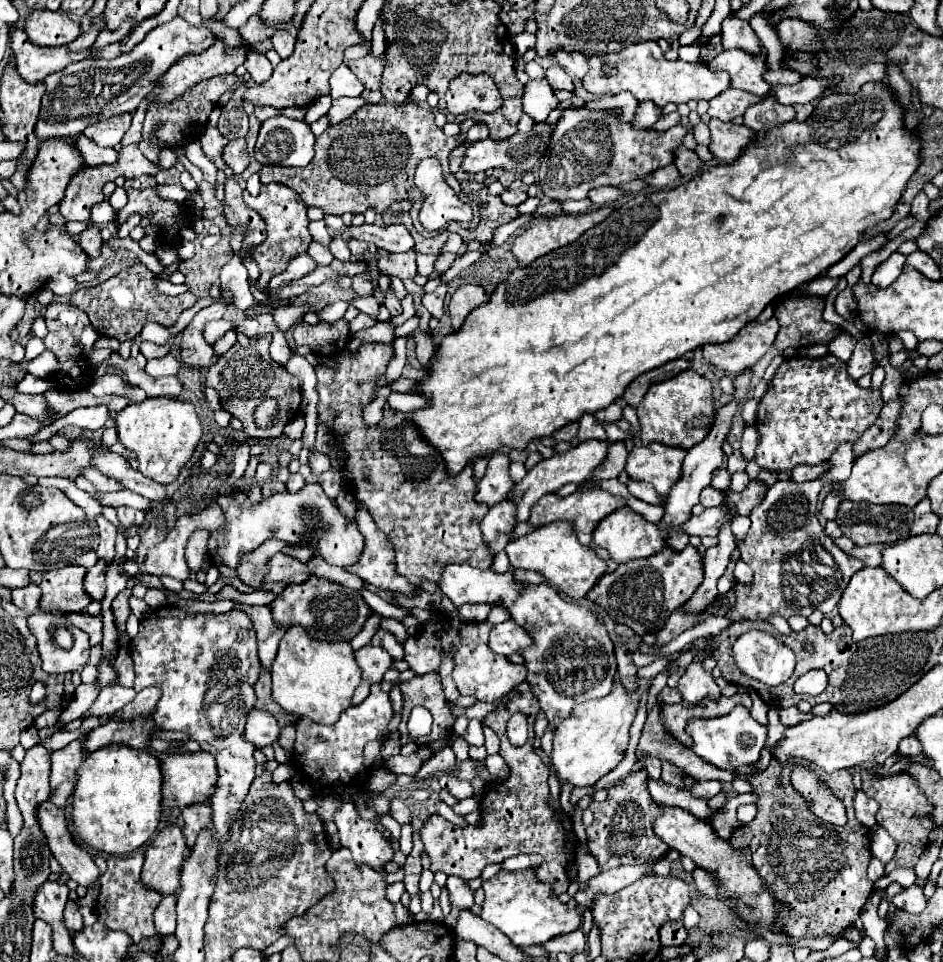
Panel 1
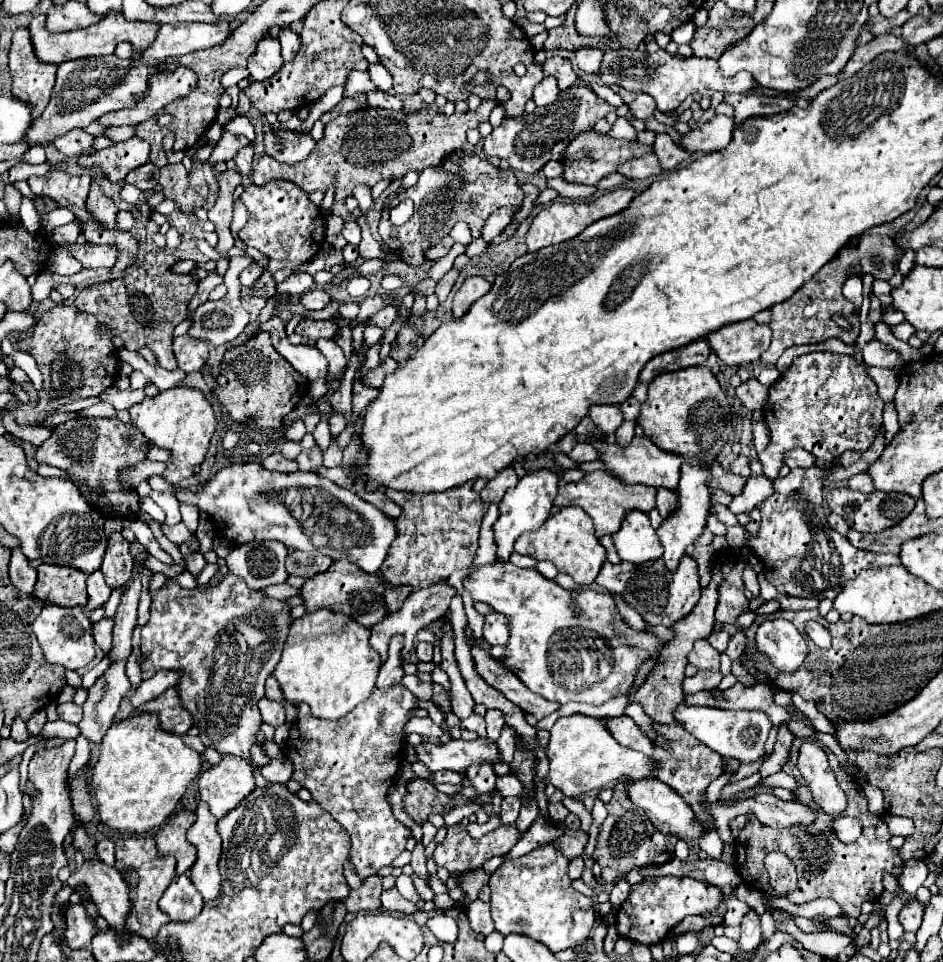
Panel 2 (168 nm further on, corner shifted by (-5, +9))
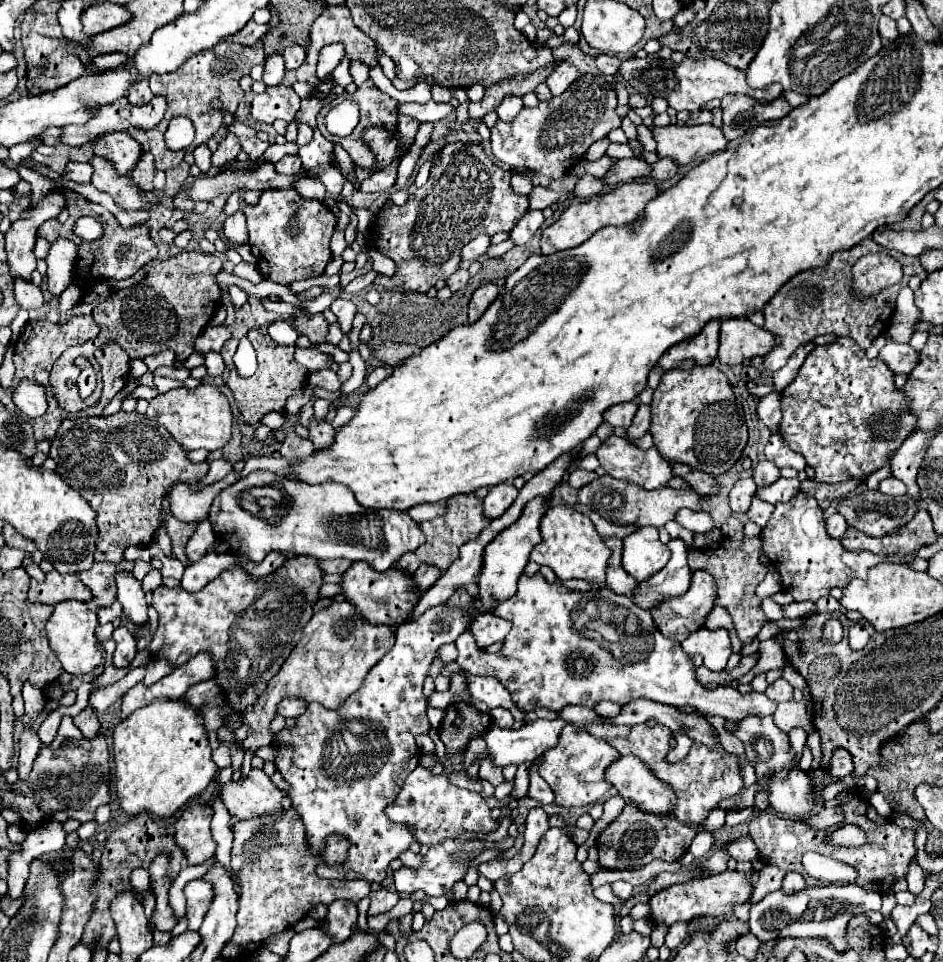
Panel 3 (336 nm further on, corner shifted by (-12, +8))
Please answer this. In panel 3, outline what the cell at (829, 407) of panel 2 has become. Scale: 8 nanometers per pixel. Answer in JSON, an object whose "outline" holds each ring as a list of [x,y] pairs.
{"outline":[[[850,337],[814,348],[794,382],[782,390],[780,402],[782,422],[778,432],[788,448],[804,454],[818,482],[866,478],[916,430],[916,418],[908,410],[904,394],[894,388],[890,368],[880,358],[868,360]]]}

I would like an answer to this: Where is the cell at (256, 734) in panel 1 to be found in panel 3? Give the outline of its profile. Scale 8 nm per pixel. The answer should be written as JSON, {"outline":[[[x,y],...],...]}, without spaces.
{"outline":[[[284,698],[284,700],[278,704],[278,712],[276,712],[276,714],[284,716],[284,718],[288,718],[288,716],[296,718],[296,716],[302,714],[304,710],[306,710],[306,702],[296,700],[296,698]]]}

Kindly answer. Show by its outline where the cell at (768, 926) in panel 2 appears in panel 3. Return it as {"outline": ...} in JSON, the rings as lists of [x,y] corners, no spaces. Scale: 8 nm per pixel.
{"outline":[[[786,872],[784,880],[782,880],[782,890],[788,891],[788,893],[794,893],[806,888],[806,882],[802,878],[802,874],[798,872]]]}

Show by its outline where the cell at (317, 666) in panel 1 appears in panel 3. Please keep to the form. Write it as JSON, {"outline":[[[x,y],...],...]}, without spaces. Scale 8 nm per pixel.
{"outline":[[[332,602],[328,608],[322,608],[320,612],[316,612],[310,622],[304,626],[302,630],[302,638],[300,642],[294,646],[294,650],[290,652],[290,656],[286,658],[286,662],[282,664],[280,672],[268,682],[268,688],[264,690],[264,694],[258,698],[258,702],[246,710],[244,714],[244,722],[252,728],[252,736],[248,736],[242,746],[256,750],[260,746],[272,744],[272,732],[268,728],[270,720],[274,718],[274,708],[280,700],[284,698],[300,698],[304,702],[320,702],[322,706],[334,710],[338,708],[350,694],[354,694],[360,684],[364,682],[366,674],[392,650],[394,646],[394,634],[390,632],[390,626],[374,626],[370,622],[366,622],[356,610],[354,606],[350,606],[348,602]]]}

